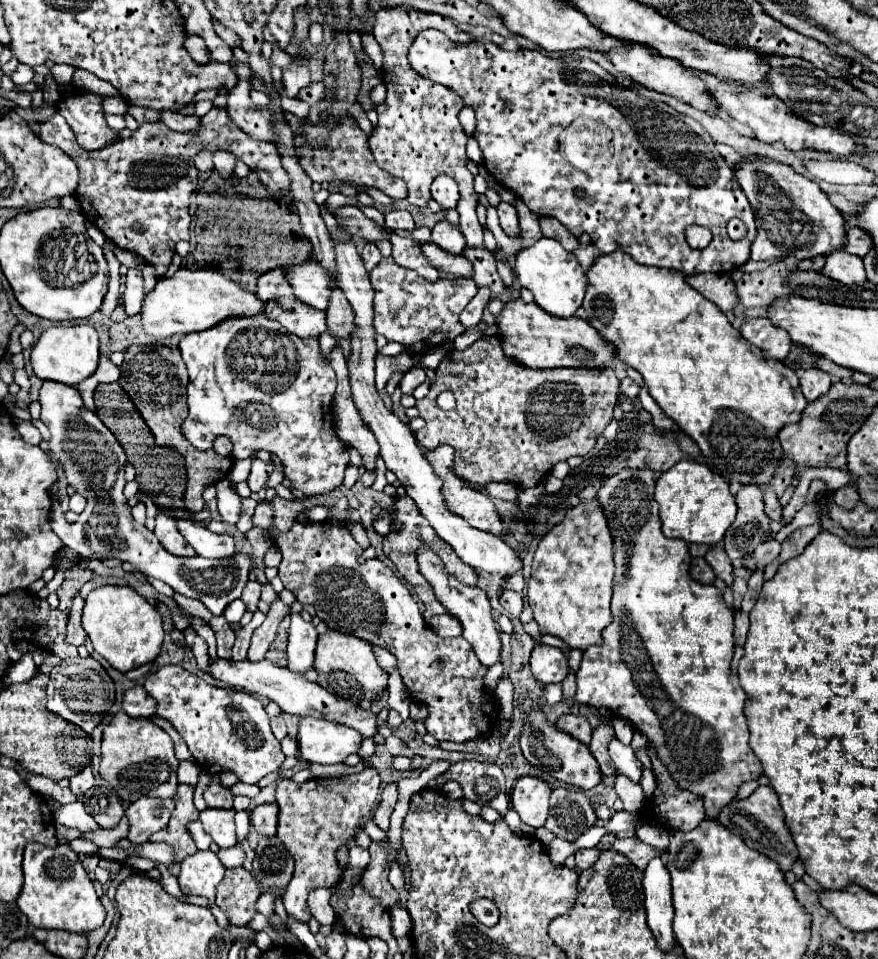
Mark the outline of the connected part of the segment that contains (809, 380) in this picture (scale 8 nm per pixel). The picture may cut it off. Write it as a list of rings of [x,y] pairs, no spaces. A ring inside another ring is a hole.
[[[812,367],[812,369],[804,369],[800,373],[800,387],[802,387],[802,393],[806,397],[808,403],[816,401],[820,395],[824,395],[828,389],[830,389],[832,381],[830,381],[830,375]]]

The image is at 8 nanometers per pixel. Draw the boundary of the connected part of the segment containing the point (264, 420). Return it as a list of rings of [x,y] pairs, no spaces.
[[[266,315],[228,319],[208,331],[188,333],[178,345],[190,373],[188,407],[190,413],[182,423],[184,437],[194,449],[208,451],[224,435],[234,445],[236,459],[248,459],[254,451],[264,449],[274,455],[286,471],[286,477],[304,495],[326,495],[342,485],[348,459],[348,447],[332,429],[332,397],[336,391],[334,369],[320,357],[318,339],[300,339],[290,335],[280,323]]]

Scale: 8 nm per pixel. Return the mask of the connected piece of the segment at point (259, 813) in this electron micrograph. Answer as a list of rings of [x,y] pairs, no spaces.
[[[266,803],[266,805],[258,805],[252,811],[252,829],[256,829],[262,835],[274,835],[276,833],[276,813],[278,813],[278,805],[276,803]]]

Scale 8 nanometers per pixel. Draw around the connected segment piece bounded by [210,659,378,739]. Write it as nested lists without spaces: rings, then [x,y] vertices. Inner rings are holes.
[[[216,659],[214,663],[210,663],[210,675],[218,681],[224,681],[234,687],[244,687],[250,693],[256,693],[260,697],[274,701],[284,713],[298,715],[298,717],[318,717],[318,719],[336,721],[336,723],[356,729],[364,739],[372,739],[378,733],[378,717],[372,711],[366,711],[360,705],[352,705],[348,701],[340,701],[340,699],[332,697],[332,693],[322,689],[318,683],[308,681],[302,673],[292,673],[290,669],[280,667],[268,659],[262,659],[262,661],[246,659],[242,663]]]

